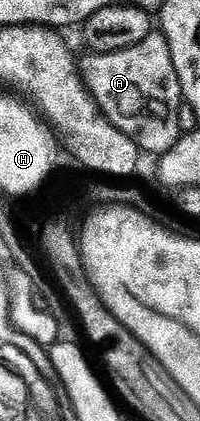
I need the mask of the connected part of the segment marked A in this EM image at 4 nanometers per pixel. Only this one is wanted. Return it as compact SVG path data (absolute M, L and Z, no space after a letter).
M151 34L130 48L118 52L94 52L79 64L81 81L101 112L123 134L130 136L142 153L171 151L183 135L181 79L171 58L171 46L164 34Z

